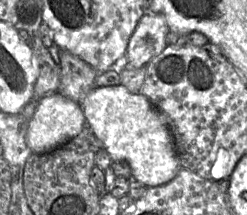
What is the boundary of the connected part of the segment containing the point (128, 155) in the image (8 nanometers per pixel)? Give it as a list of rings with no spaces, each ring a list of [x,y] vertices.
[[[122,84],[116,85],[116,86],[109,86],[109,87],[98,87],[95,86],[85,97],[85,99],[81,103],[86,123],[88,123],[91,126],[91,129],[96,136],[96,138],[102,142],[105,151],[108,152],[110,155],[112,162],[114,161],[126,161],[132,172],[131,179],[137,180],[141,183],[143,183],[146,187],[156,187],[156,186],[161,186],[164,185],[168,182],[170,182],[179,172],[181,169],[180,163],[178,156],[176,154],[171,130],[170,130],[170,125],[169,122],[167,121],[167,117],[156,107],[154,104],[142,93],[140,92],[132,92],[130,91],[127,87],[125,87]]]

